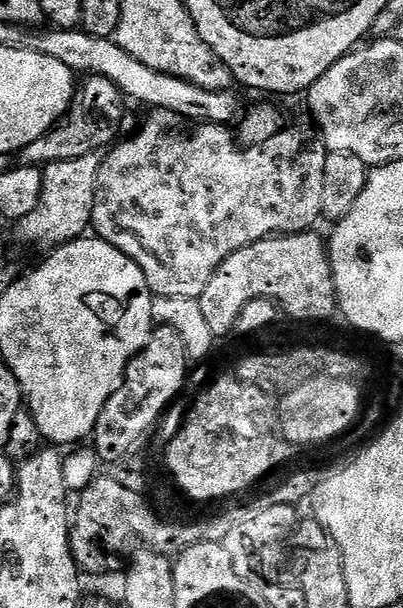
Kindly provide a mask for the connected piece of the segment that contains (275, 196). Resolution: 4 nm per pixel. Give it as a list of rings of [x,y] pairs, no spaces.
[[[155,109],[148,115],[150,117],[146,119],[145,126],[134,137],[129,137],[126,141],[118,140],[109,151],[111,153],[109,155],[107,153],[102,160],[101,171],[97,176],[97,195],[93,204],[91,229],[102,241],[111,243],[111,247],[123,251],[123,255],[127,255],[127,259],[131,259],[141,268],[154,297],[200,298],[203,287],[207,287],[207,283],[211,283],[211,275],[215,275],[215,271],[223,263],[223,259],[235,255],[235,251],[239,251],[251,243],[259,243],[268,237],[312,230],[316,226],[313,224],[322,220],[323,167],[327,167],[327,150],[322,134],[316,128],[292,129],[292,127],[286,127],[279,135],[267,139],[267,143],[242,147],[229,125],[198,123],[166,109]]]

